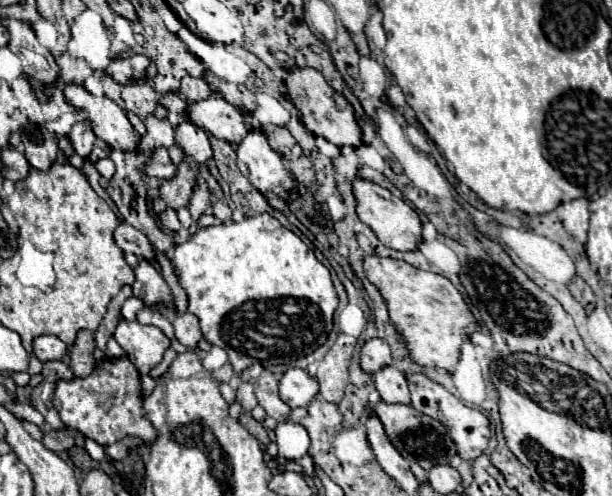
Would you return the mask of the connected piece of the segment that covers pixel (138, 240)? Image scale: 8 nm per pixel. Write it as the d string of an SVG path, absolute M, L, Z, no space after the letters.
M120 222L116 226L116 230L114 230L114 242L124 252L132 252L132 254L136 254L140 258L154 260L154 252L152 252L152 246L150 246L148 238L142 232L138 232L136 228L132 228L130 224Z

